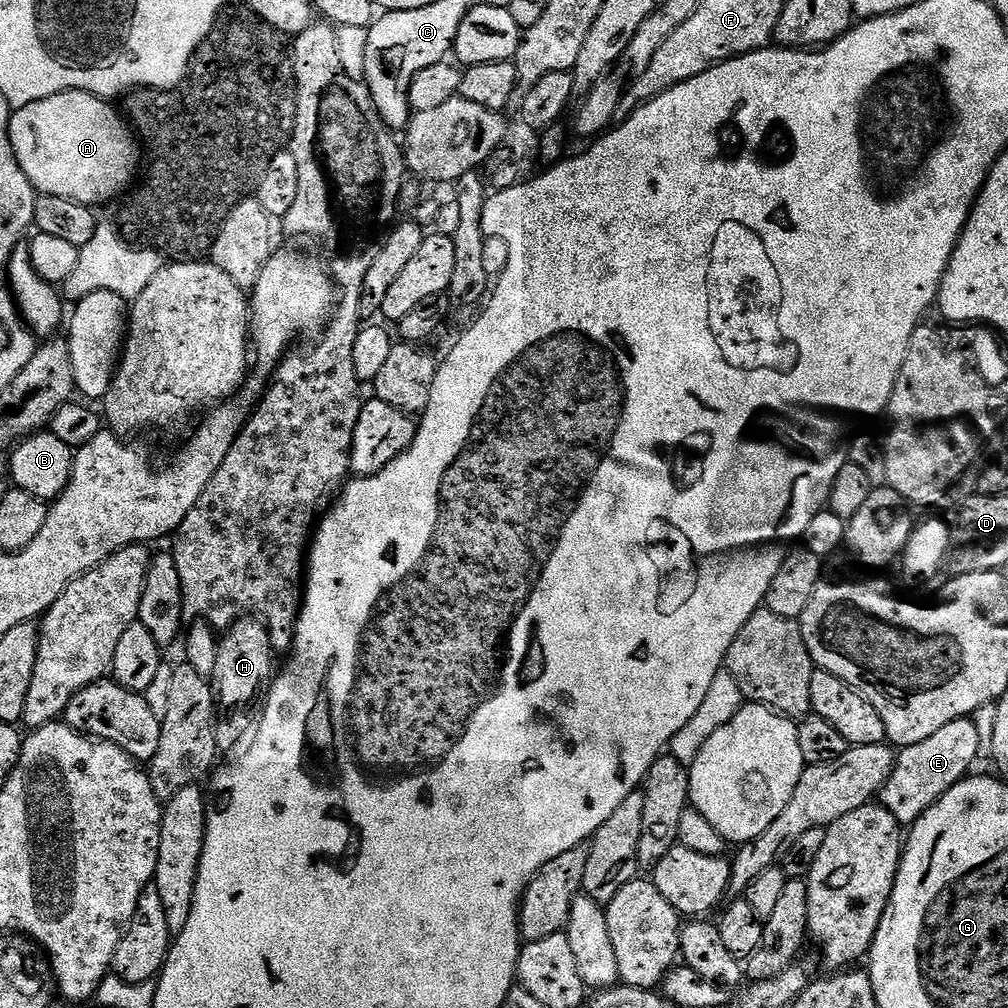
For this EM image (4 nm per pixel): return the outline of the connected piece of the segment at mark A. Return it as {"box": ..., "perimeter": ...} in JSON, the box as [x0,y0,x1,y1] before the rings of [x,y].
{"box":[8,92,138,206],"perimeter":[[[59,92],[13,111],[8,127],[10,142],[14,146],[18,166],[22,166],[37,193],[97,206],[115,196],[123,197],[133,187],[138,170],[136,138],[127,119],[108,104],[111,103],[107,99],[92,96],[89,92]]]}

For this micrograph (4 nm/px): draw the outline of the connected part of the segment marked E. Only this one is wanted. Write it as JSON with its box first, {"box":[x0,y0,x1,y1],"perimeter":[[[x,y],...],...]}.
{"box":[879,718,978,826],"perimeter":[[[965,718],[950,722],[950,726],[942,726],[942,730],[938,730],[938,734],[930,734],[930,738],[926,738],[926,742],[918,742],[909,748],[899,749],[894,770],[879,794],[879,803],[886,810],[890,810],[890,814],[894,814],[894,818],[900,825],[911,826],[916,823],[918,818],[922,818],[922,814],[926,814],[926,810],[930,810],[930,806],[934,806],[942,799],[955,784],[969,775],[973,771],[972,764],[975,765],[977,761],[978,730],[972,719]]]}

